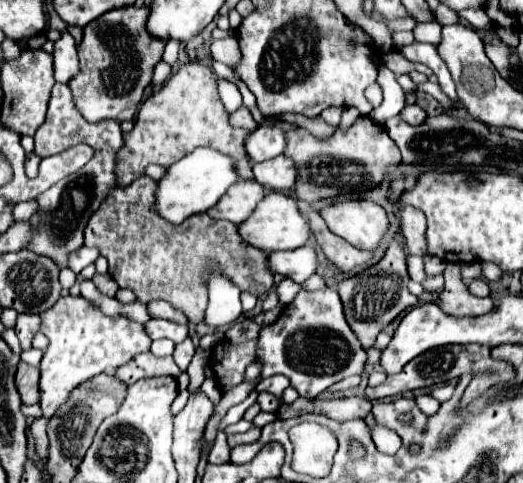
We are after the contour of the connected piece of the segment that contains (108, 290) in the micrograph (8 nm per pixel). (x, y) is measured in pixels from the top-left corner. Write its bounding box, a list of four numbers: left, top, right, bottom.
[93,275,119,297]

